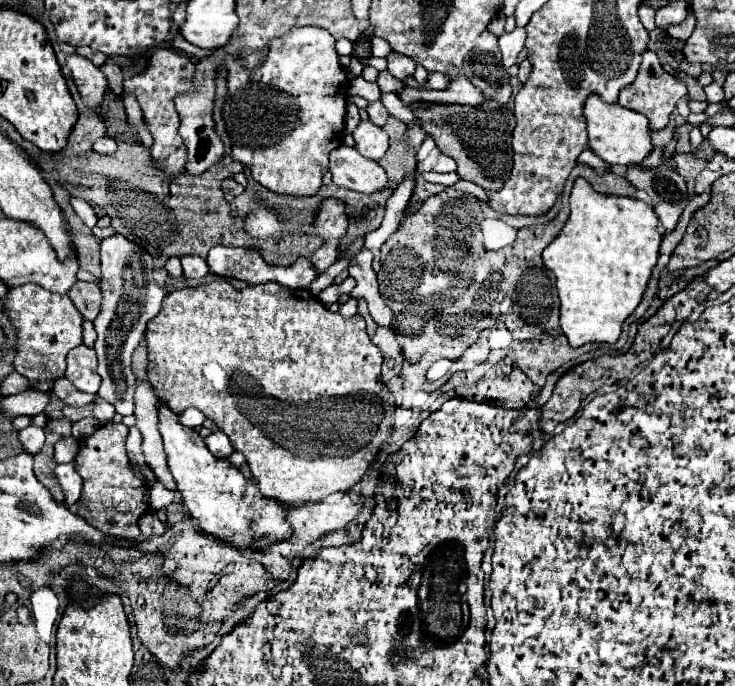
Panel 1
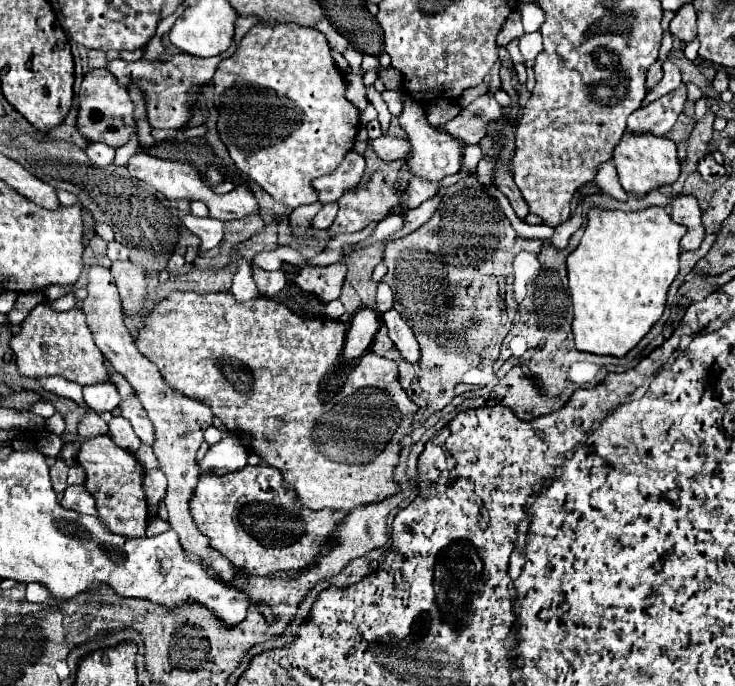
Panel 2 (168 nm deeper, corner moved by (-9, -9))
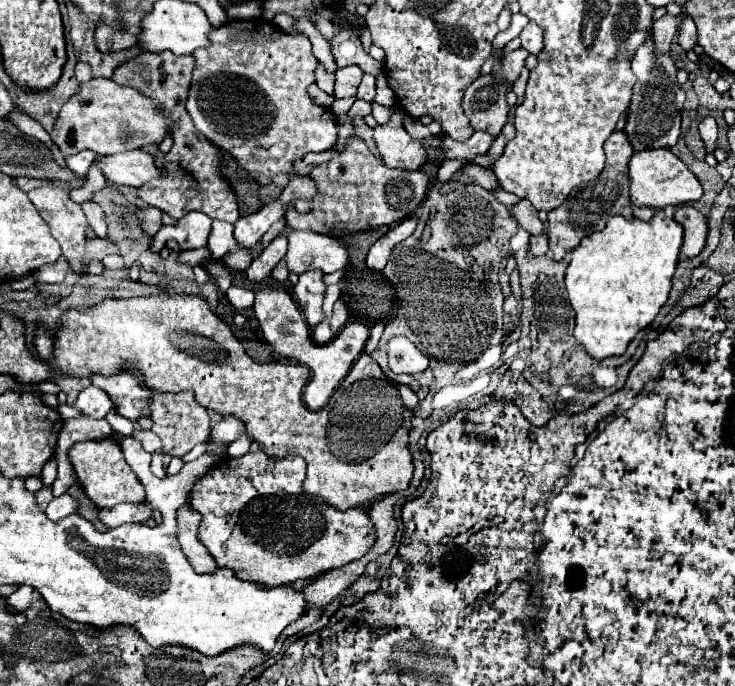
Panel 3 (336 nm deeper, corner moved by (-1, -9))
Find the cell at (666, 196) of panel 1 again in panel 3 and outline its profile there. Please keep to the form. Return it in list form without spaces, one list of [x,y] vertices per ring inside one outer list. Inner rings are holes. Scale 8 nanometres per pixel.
[[[681,205],[675,211],[675,221],[683,225],[685,237],[681,253],[685,257],[695,257],[703,251],[707,239],[707,217],[689,205]]]

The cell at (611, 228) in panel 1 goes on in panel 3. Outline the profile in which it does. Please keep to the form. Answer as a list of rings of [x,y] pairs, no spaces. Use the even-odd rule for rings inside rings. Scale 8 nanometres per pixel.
[[[663,209],[649,223],[613,215],[603,231],[573,249],[565,285],[575,309],[575,339],[593,359],[623,355],[633,337],[651,325],[669,297],[681,243],[683,227],[675,223],[671,209]]]

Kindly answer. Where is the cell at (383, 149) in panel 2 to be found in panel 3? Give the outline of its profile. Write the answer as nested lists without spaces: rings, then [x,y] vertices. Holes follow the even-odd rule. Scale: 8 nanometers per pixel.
[[[395,111],[395,119],[385,125],[375,127],[375,143],[379,147],[381,159],[387,167],[403,167],[403,169],[421,169],[429,155],[419,139],[409,137],[403,129],[403,113]]]

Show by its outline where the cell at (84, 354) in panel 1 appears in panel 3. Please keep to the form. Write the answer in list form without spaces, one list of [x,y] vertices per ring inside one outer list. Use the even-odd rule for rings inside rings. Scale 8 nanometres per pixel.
[[[89,385],[87,389],[83,389],[79,393],[79,397],[75,399],[73,405],[67,407],[67,415],[63,415],[63,419],[71,419],[77,415],[87,415],[91,419],[103,419],[109,411],[111,411],[111,399],[107,397],[107,393],[103,389],[97,389],[93,385]]]

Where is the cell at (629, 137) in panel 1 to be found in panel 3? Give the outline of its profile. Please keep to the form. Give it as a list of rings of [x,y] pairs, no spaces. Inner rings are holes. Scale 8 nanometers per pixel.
[[[651,149],[633,153],[629,161],[629,181],[631,181],[631,203],[637,207],[643,205],[651,207],[655,211],[665,207],[677,207],[687,201],[697,201],[703,195],[701,183],[669,149]]]

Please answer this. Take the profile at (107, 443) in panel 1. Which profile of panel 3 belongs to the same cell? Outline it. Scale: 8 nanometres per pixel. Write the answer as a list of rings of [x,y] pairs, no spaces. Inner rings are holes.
[[[113,439],[103,441],[81,441],[75,443],[69,451],[69,459],[73,463],[73,469],[77,473],[77,479],[85,491],[85,495],[99,507],[99,509],[111,509],[119,503],[145,503],[145,489],[139,483],[135,471],[127,465],[121,447]]]

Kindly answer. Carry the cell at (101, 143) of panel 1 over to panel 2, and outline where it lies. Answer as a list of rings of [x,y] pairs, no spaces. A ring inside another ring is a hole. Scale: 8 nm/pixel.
[[[91,143],[87,147],[87,155],[89,155],[89,159],[95,165],[105,167],[105,165],[109,165],[115,159],[115,149],[109,147],[109,145],[105,145],[105,143]]]

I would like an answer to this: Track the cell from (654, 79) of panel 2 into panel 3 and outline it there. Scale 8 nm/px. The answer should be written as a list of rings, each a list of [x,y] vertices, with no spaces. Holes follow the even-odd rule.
[[[663,15],[661,19],[657,19],[653,23],[653,37],[655,37],[655,53],[659,55],[659,51],[669,51],[671,39],[677,31],[681,23],[681,17],[671,17],[671,15]]]

